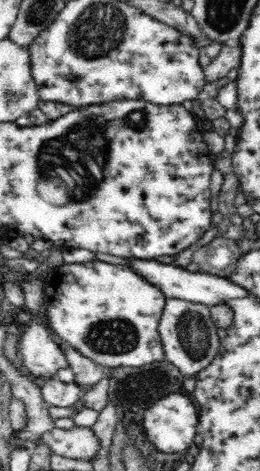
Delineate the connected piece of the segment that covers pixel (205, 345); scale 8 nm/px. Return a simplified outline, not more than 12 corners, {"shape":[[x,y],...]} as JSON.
{"shape":[[168,298],[160,321],[165,359],[184,381],[221,341],[210,307]]}

